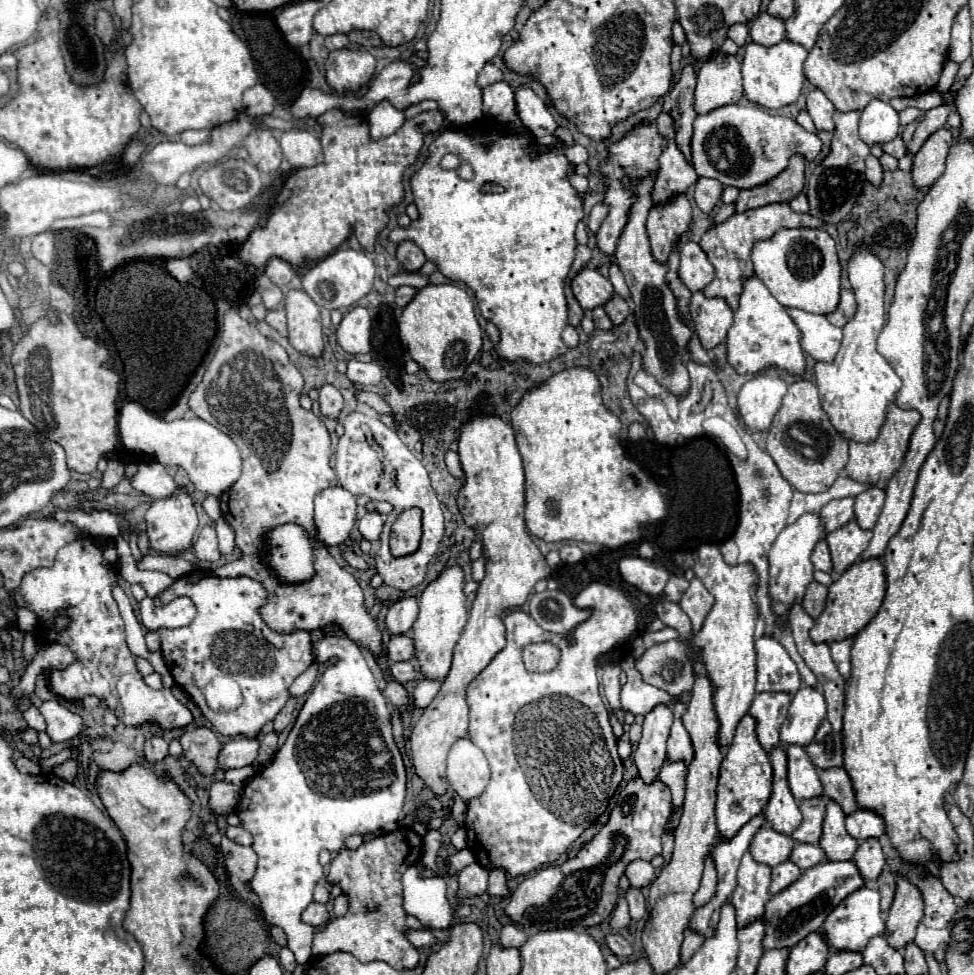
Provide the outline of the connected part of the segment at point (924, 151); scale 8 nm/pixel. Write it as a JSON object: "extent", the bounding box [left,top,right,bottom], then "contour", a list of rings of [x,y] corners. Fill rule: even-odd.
{"extent":[912,128,952,190],"contour":[[[946,128],[934,132],[924,146],[914,154],[912,164],[912,180],[920,190],[930,188],[944,172],[944,162],[952,144],[952,134]]]}

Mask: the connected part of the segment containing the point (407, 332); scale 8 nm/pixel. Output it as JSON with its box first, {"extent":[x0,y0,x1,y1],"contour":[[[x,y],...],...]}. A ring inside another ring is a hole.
{"extent":[398,284,482,382],"contour":[[[430,284],[426,288],[420,288],[414,300],[404,308],[398,330],[408,354],[414,362],[418,362],[420,368],[426,370],[432,382],[462,378],[466,368],[482,350],[482,328],[478,324],[474,304],[468,298],[466,290],[454,284]]]}

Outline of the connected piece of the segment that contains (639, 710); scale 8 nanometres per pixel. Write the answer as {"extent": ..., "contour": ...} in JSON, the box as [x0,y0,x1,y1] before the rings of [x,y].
{"extent":[620,656,676,716],"contour":[[[632,656],[624,658],[620,662],[620,668],[626,672],[626,678],[628,678],[626,684],[622,686],[622,694],[620,694],[620,702],[622,702],[624,712],[632,712],[634,716],[648,714],[656,704],[670,704],[672,700],[676,700],[668,692],[658,690],[658,688],[644,682],[640,672],[634,668]]]}

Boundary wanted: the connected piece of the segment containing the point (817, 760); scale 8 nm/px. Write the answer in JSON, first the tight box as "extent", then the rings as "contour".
{"extent":[806,720,842,770],"contour":[[[828,720],[820,724],[814,740],[806,746],[806,754],[820,770],[842,766],[842,736],[830,728]]]}

